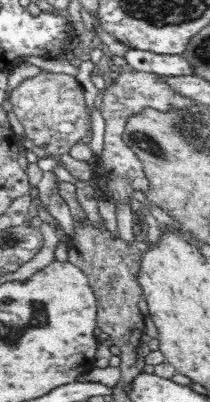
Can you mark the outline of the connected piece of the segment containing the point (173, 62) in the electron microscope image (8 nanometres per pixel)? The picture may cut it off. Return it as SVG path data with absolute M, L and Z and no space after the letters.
M129 48L123 57L137 71L156 73L158 76L191 76L191 66L181 54L163 55Z

